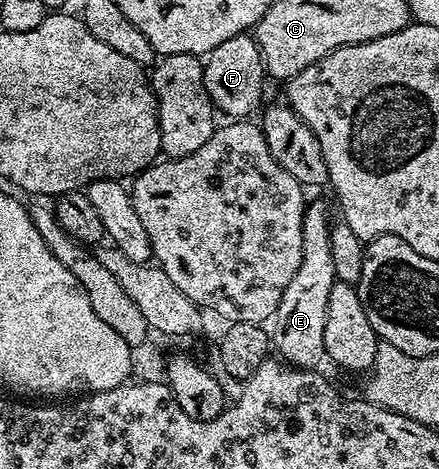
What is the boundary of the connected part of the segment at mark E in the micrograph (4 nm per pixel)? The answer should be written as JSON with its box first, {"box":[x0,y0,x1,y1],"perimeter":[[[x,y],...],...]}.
{"box":[269,201,335,369],"perimeter":[[[315,201],[303,211],[303,238],[301,239],[301,267],[297,275],[285,287],[281,303],[269,325],[271,349],[288,365],[300,369],[315,369],[325,354],[325,311],[329,303],[329,291],[335,286],[333,254],[329,252],[329,235],[333,218],[323,201]]]}

